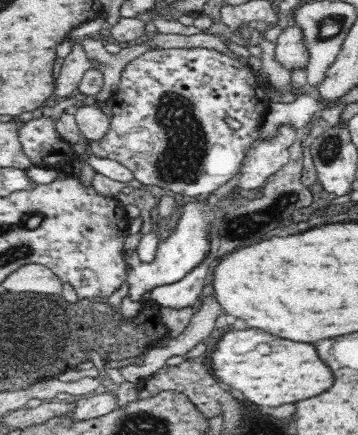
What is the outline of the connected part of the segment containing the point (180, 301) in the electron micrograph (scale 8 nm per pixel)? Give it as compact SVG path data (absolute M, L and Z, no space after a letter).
M209 254L201 264L198 264L183 279L173 282L173 284L168 284L168 286L156 286L154 289L151 289L150 300L161 307L173 309L193 307L201 292L203 292L205 278L209 274L209 264L211 264L212 260L215 260L214 256Z

